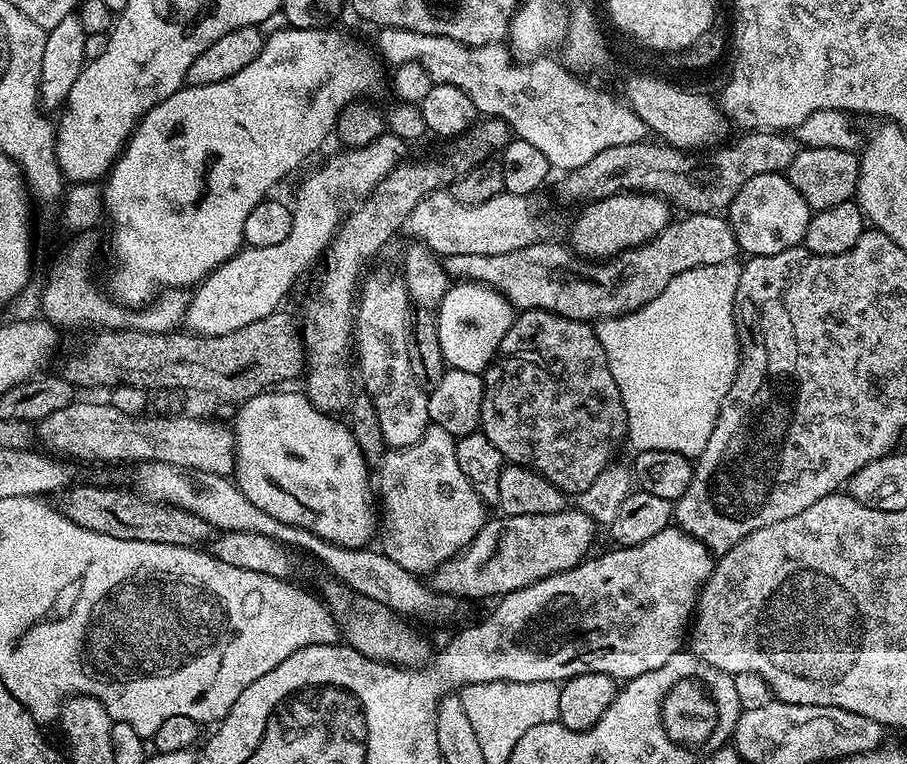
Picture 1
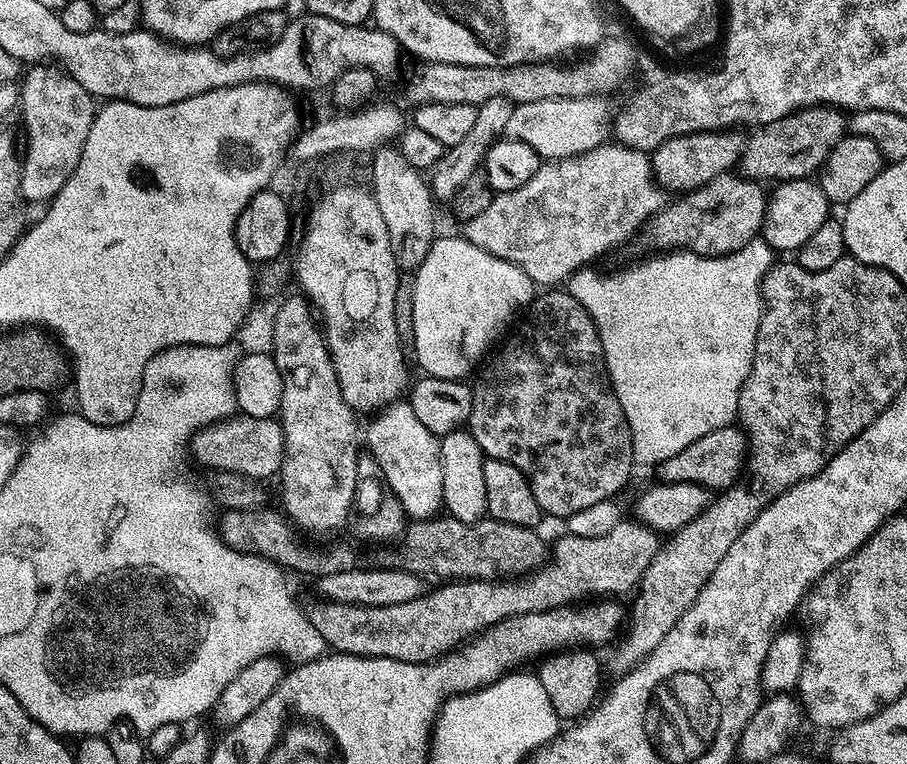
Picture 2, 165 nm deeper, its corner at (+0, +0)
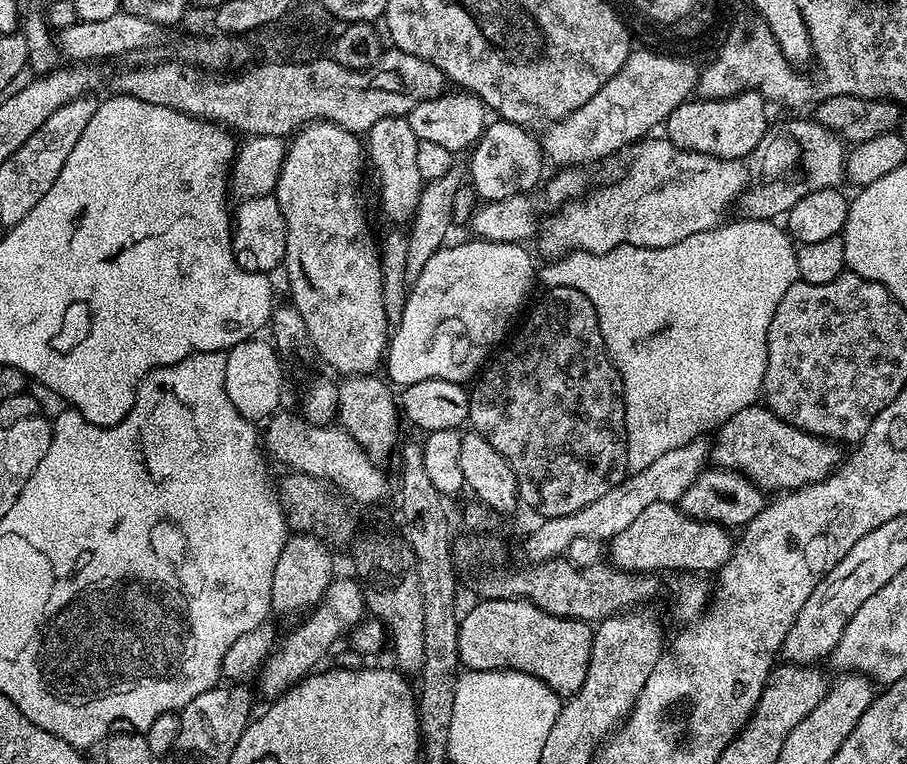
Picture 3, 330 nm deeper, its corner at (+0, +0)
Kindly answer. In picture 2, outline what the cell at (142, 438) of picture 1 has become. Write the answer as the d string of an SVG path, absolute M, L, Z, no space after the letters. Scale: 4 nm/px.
M243 414L225 416L206 425L190 437L190 453L208 470L226 470L242 474L257 482L264 482L267 476L275 477L284 460L284 430L276 418L254 418Z

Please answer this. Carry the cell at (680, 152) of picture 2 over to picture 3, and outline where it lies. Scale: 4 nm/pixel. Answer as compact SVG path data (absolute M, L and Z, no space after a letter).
M739 92L724 100L690 98L680 104L664 121L662 128L666 138L674 146L687 152L713 156L718 160L739 160L752 155L752 151L768 133L770 119L763 96L758 92Z

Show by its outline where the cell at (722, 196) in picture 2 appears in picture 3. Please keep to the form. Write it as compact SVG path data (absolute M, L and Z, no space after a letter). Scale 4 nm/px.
M813 119L773 123L764 135L764 140L746 160L748 183L742 193L743 215L750 220L775 221L806 194L814 190L840 188L845 183L845 155L844 141Z

